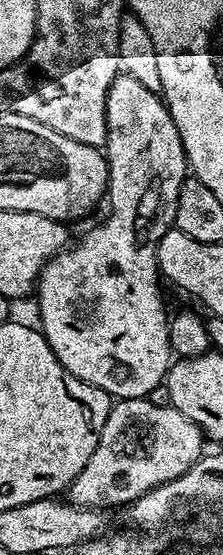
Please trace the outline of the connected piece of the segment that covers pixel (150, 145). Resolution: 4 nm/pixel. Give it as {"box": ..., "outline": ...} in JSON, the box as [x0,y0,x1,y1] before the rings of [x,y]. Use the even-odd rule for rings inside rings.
{"box":[34,74,190,400],"outline":[[[121,74],[110,86],[106,98],[106,130],[108,131],[107,151],[109,153],[120,152],[120,160],[112,158],[108,161],[106,204],[112,207],[112,213],[101,224],[94,225],[77,244],[75,241],[45,264],[44,269],[40,271],[40,279],[36,281],[34,301],[36,300],[37,306],[40,307],[38,327],[43,332],[50,350],[54,350],[58,362],[62,362],[62,366],[66,366],[66,370],[70,370],[70,374],[74,374],[82,382],[101,388],[108,393],[109,397],[120,400],[139,400],[147,397],[148,392],[154,390],[154,386],[165,383],[170,361],[174,356],[172,348],[168,345],[170,312],[164,309],[164,296],[160,293],[162,277],[160,268],[156,265],[156,251],[158,250],[158,242],[176,223],[178,190],[182,190],[182,182],[189,175],[190,169],[182,146],[182,138],[178,134],[178,126],[174,126],[174,118],[168,112],[168,107],[165,106],[163,99],[157,93],[146,90],[146,86],[142,86],[142,82],[138,82],[135,78]]]}

